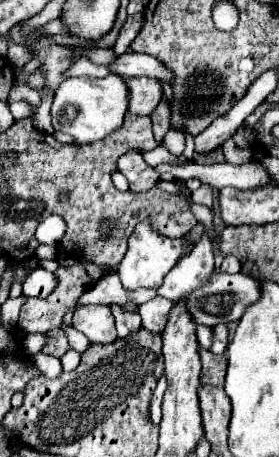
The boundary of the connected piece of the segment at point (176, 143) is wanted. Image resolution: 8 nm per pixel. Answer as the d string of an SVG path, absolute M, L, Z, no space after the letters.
M168 130L168 132L166 132L166 136L164 136L162 146L164 146L164 148L170 152L170 154L180 156L180 154L184 152L184 148L186 148L184 134L180 134L178 130Z

